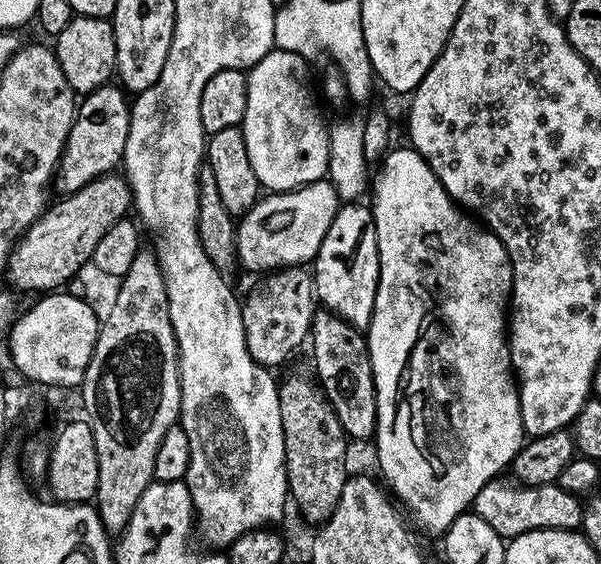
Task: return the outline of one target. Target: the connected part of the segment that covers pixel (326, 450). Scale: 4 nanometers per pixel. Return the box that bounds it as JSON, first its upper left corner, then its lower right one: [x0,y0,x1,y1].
[279,372,350,526]

